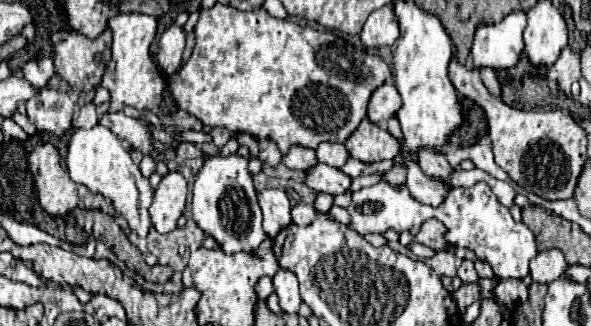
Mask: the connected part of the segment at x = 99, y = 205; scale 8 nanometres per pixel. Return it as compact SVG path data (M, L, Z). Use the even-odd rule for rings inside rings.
M44 143L44 145L38 145L30 157L28 157L28 165L30 165L30 171L32 171L32 177L34 177L34 183L36 183L36 189L38 189L38 199L40 199L40 205L42 209L52 215L52 217L64 217L66 213L70 213L72 209L76 207L84 207L84 209L100 209L100 211L108 211L110 203L102 197L102 195L94 195L90 193L86 187L80 187L76 185L66 169L60 165L60 155L58 155L58 149L52 145L52 143Z

